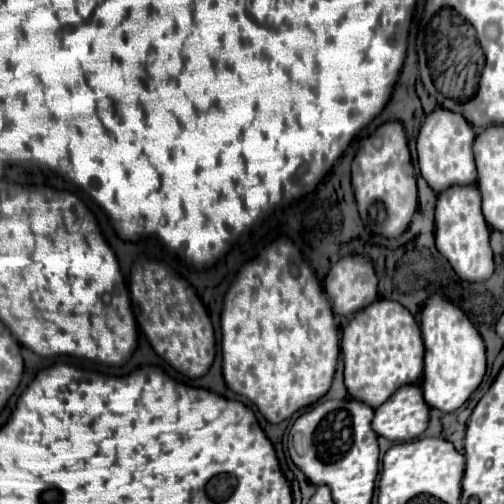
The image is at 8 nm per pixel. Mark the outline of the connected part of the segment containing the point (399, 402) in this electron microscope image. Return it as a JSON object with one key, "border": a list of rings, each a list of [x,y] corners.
{"border":[[[411,383],[399,387],[387,403],[375,409],[373,429],[391,441],[411,441],[427,429],[429,407],[423,403],[423,391],[419,385]]]}

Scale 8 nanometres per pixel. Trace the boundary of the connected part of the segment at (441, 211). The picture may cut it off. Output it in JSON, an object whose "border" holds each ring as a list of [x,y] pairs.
{"border":[[[475,185],[447,187],[437,195],[435,237],[437,249],[447,257],[461,279],[481,281],[493,273],[493,253],[489,247],[489,225],[481,213],[481,193]]]}

